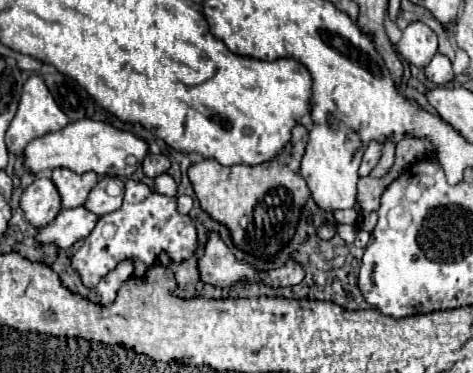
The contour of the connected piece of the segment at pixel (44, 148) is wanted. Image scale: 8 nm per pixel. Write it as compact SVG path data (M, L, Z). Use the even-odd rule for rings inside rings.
M80 119L74 123L68 123L64 129L42 135L34 141L30 141L24 149L24 169L28 169L32 175L38 175L42 171L52 171L56 167L68 167L70 171L76 171L78 175L94 171L100 177L130 177L140 165L142 159L148 153L148 145L142 139L136 139L128 131L114 129L108 123L92 121L92 119Z

